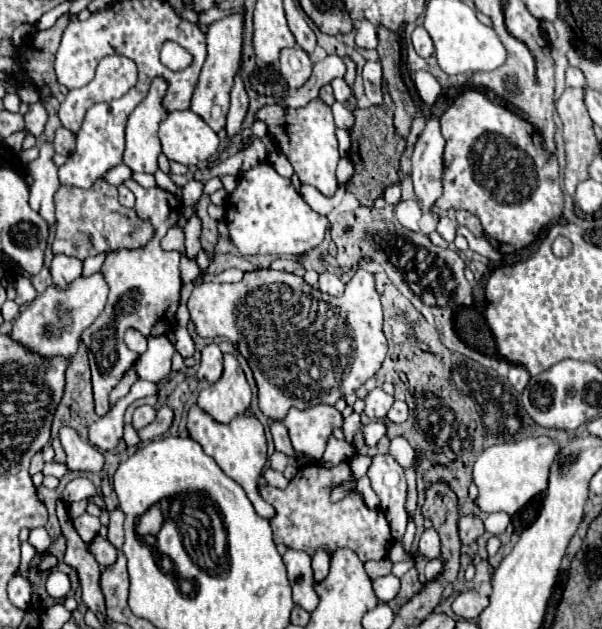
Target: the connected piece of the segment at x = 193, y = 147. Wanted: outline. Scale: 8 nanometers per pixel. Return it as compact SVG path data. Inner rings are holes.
M174 111L160 123L158 137L162 153L170 161L196 165L208 161L218 149L218 135L194 111Z

